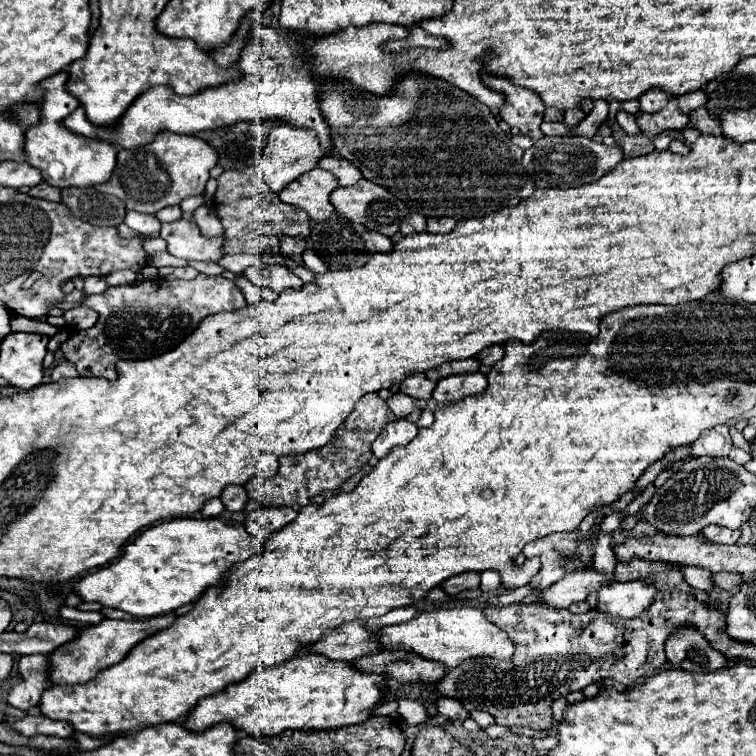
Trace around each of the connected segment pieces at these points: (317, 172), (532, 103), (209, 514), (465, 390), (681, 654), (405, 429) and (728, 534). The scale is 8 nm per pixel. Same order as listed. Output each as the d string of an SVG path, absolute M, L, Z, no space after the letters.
M314 168L298 180L290 182L286 188L282 188L278 192L278 198L284 204L292 204L296 208L306 210L312 220L322 222L334 212L328 198L336 186L336 176L324 172L322 168Z
M484 70L480 74L484 78L482 82L488 88L506 96L506 102L500 108L502 120L512 130L518 130L520 134L530 136L532 140L540 140L544 136L540 130L542 116L544 116L544 104L538 96L538 92L516 86L508 78L494 78L488 70Z
M212 498L204 504L204 508L200 512L204 518L216 518L222 514L222 510L224 510L224 504L220 504L220 498Z
M480 372L468 376L446 376L436 384L432 396L440 404L448 404L448 402L458 402L466 396L476 396L484 392L486 386L488 386L486 376Z
M692 626L680 628L680 632L666 640L666 658L676 668L702 674L716 672L726 666L726 658L716 652Z
M396 420L396 422L388 424L380 432L380 436L372 442L372 454L376 458L384 458L392 446L408 444L416 434L418 434L416 424L412 424L408 420Z
M704 528L702 534L708 540L720 542L720 544L736 544L740 538L740 530L730 530L730 528Z

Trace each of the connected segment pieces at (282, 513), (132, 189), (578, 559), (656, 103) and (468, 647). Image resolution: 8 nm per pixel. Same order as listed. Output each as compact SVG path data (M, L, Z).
M264 508L258 512L250 512L246 518L246 528L250 534L266 540L286 524L296 518L296 510L292 508Z
M162 130L150 144L140 148L118 148L116 168L106 184L98 184L96 190L112 194L126 202L128 210L156 214L166 206L180 204L188 196L204 192L210 178L210 170L218 164L218 152L198 136L172 134Z
M578 532L562 534L562 536L554 534L546 540L538 540L536 544L532 544L530 554L538 556L542 562L540 572L530 582L532 588L546 590L566 572L574 572L590 566L590 560L594 556L594 542L586 542L586 538L578 542L576 538Z
M652 88L652 90L648 90L644 96L640 96L640 108L642 108L642 110L650 110L650 112L658 112L658 110L662 110L662 108L666 106L666 102L672 100L672 98L674 98L672 94L664 92L664 90L660 90L660 88Z
M454 606L454 608L422 612L410 622L386 626L380 630L380 648L414 652L422 658L438 660L448 668L456 668L460 662L476 656L492 656L506 660L514 654L514 646L510 644L506 632L502 632L498 626L488 622L482 610L474 606Z

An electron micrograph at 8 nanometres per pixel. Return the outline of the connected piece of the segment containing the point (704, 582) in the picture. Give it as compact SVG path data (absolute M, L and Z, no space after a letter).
M678 568L682 570L684 578L698 590L704 590L704 592L710 592L714 588L712 584L712 572L708 570L702 570L702 568Z

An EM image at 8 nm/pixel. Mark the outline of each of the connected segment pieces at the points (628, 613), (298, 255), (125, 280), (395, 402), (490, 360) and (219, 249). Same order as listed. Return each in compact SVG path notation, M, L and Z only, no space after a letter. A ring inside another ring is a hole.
M614 582L610 586L604 586L596 598L596 610L618 616L618 618L634 618L642 614L650 604L652 596L656 596L656 590L650 584L644 582Z
M280 236L280 246L282 246L282 254L286 254L292 260L302 260L302 252L306 250L306 242L304 240L290 238L290 236Z
M116 270L106 276L106 282L110 286L122 286L122 284L134 284L136 282L136 272L134 270Z
M398 392L388 400L388 408L396 414L396 418L406 418L414 410L424 410L426 404L422 400L412 400L410 396L404 396L402 392Z
M488 346L488 348L484 348L484 350L480 350L476 354L476 360L482 362L484 366L492 366L498 360L502 360L502 356L504 356L504 348L502 346Z
M186 218L162 224L160 236L168 242L172 256L202 262L218 262L224 258L224 236L206 238L200 234L200 228Z

